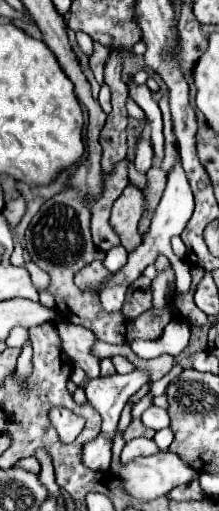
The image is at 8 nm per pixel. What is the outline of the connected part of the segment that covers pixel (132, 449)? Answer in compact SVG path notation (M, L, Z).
M140 437L140 439L132 439L132 441L128 441L128 443L124 445L122 455L120 455L120 461L122 461L122 463L130 463L130 461L132 461L132 459L136 459L136 457L154 455L154 453L158 453L156 443L154 443L154 441L150 441L150 439Z

